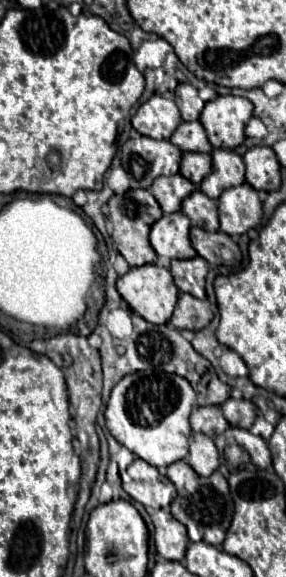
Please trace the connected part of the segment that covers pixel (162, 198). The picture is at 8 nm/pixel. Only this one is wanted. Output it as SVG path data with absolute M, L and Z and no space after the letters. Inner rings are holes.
M174 174L174 176L156 178L150 190L152 190L154 198L158 200L158 204L162 206L162 210L170 214L170 212L180 212L182 200L188 194L192 194L196 190L196 186L190 180L186 180L184 176Z

